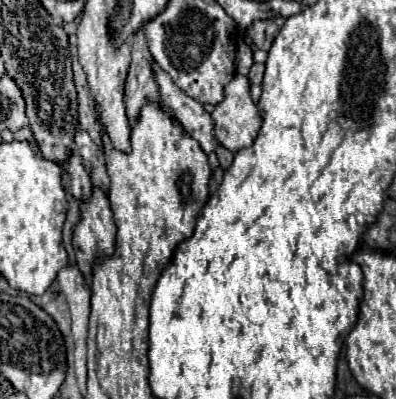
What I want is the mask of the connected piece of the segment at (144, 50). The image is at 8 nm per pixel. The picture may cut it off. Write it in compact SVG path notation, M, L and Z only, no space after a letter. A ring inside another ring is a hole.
M136 32L132 36L132 62L130 62L130 70L128 70L128 78L126 78L126 94L124 94L124 102L126 102L126 114L130 124L134 124L138 120L140 108L146 104L156 104L162 106L162 98L158 92L158 84L156 84L156 74L154 74L154 60L152 54L148 50L144 32Z

